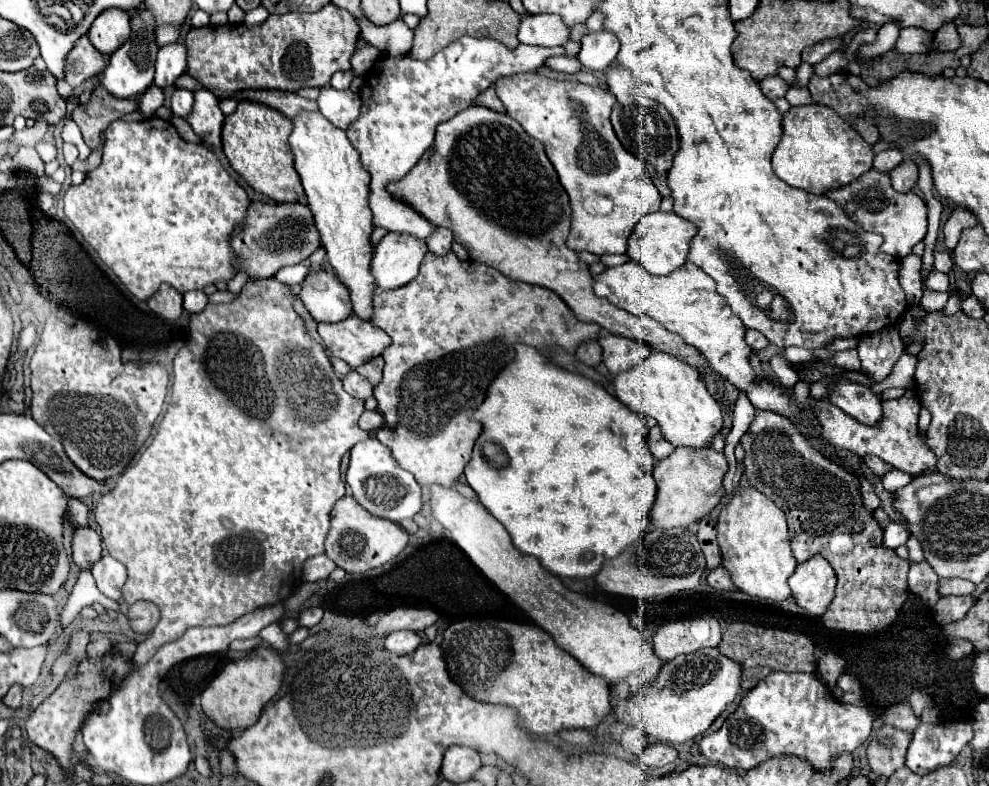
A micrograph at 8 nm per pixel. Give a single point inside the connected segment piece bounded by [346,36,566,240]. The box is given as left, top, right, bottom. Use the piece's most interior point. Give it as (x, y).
(404, 99)

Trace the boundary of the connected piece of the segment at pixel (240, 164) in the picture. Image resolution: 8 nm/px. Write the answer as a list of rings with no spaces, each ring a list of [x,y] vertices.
[[[240,100],[238,108],[224,118],[222,144],[230,166],[260,194],[274,202],[298,202],[304,196],[300,176],[294,168],[294,154],[288,144],[292,132],[292,120],[266,108],[264,104],[250,104],[250,100]]]

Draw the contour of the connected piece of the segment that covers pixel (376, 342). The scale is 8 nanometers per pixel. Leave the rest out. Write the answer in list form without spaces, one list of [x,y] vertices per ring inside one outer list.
[[[348,316],[336,324],[318,324],[318,334],[328,352],[334,358],[342,358],[350,368],[358,368],[374,356],[380,356],[392,342],[384,330],[358,316]]]

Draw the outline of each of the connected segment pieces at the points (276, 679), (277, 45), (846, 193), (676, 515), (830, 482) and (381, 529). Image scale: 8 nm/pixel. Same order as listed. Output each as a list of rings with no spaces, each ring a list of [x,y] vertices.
[[[258,648],[250,652],[250,656],[232,660],[224,666],[224,670],[208,684],[202,692],[202,710],[204,714],[224,730],[244,730],[252,726],[264,706],[272,700],[272,696],[280,690],[284,678],[284,662],[272,648]]]
[[[334,4],[324,6],[320,12],[302,14],[288,12],[282,16],[268,16],[262,24],[244,26],[244,24],[226,24],[226,26],[206,26],[194,28],[186,36],[188,48],[188,74],[196,78],[206,90],[214,92],[216,98],[228,98],[234,92],[258,88],[258,90],[298,90],[326,86],[334,72],[350,68],[350,56],[354,54],[354,44],[360,34],[360,28],[344,8]]]
[[[872,168],[856,182],[840,190],[834,190],[826,196],[832,198],[836,204],[840,204],[846,210],[846,214],[852,220],[856,220],[864,230],[880,234],[884,238],[882,252],[888,252],[890,256],[896,256],[896,258],[908,256],[912,252],[912,246],[922,242],[922,238],[926,236],[926,228],[928,228],[926,202],[914,192],[904,192],[904,194],[894,192],[890,184],[890,174],[886,172],[878,172]]]
[[[674,448],[674,452],[654,464],[654,480],[658,484],[656,500],[652,504],[652,526],[654,528],[688,528],[694,522],[700,522],[708,516],[724,494],[724,474],[728,462],[722,452],[714,448],[692,450],[692,448]]]
[[[756,410],[756,418],[750,424],[748,432],[740,438],[740,444],[746,454],[744,474],[750,486],[754,486],[762,494],[766,494],[772,502],[776,502],[776,506],[782,508],[788,518],[790,534],[792,534],[792,552],[796,560],[804,562],[810,556],[820,554],[832,564],[836,572],[838,578],[836,596],[822,614],[824,625],[830,630],[859,635],[878,633],[892,626],[900,606],[908,598],[906,576],[910,562],[898,558],[894,550],[882,544],[882,528],[874,520],[872,512],[868,512],[862,506],[858,478],[846,472],[844,468],[840,468],[838,464],[826,460],[826,456],[822,456],[816,448],[812,448],[812,444],[800,434],[800,430],[794,424],[790,424],[790,420],[774,412]]]
[[[352,496],[340,498],[330,512],[330,532],[326,536],[326,556],[350,574],[378,568],[398,556],[408,544],[408,534],[400,524],[382,520],[362,508]]]

